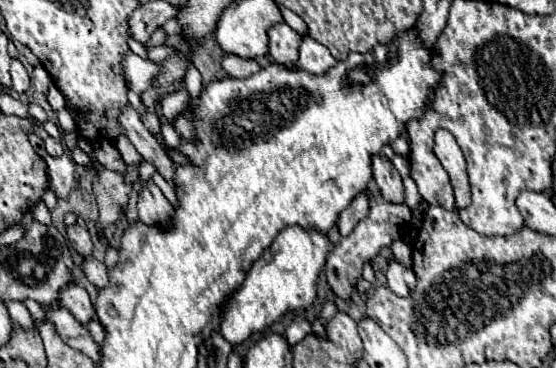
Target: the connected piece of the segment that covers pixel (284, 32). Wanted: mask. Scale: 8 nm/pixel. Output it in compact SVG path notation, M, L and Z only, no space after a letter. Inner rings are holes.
M277 23L269 29L269 53L275 63L285 67L297 65L297 49L303 37L295 33L287 23Z

